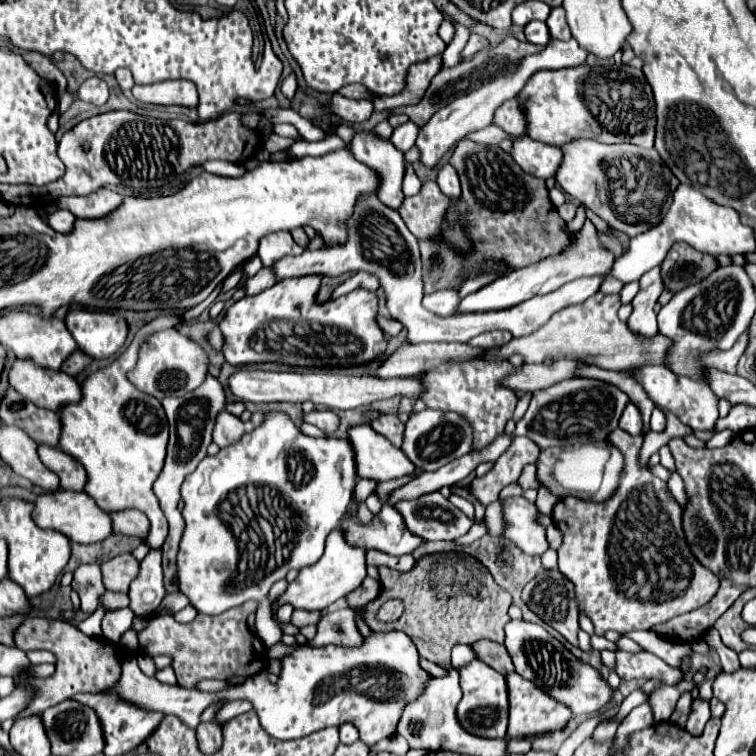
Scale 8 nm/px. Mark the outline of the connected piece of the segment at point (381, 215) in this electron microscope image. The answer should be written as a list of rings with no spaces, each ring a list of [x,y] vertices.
[[[373,194],[359,196],[353,216],[345,222],[347,226],[347,240],[343,244],[329,244],[319,250],[305,250],[301,256],[287,256],[273,264],[277,272],[277,280],[291,278],[291,276],[305,276],[305,274],[321,274],[321,276],[341,276],[345,272],[365,270],[379,278],[381,288],[387,296],[387,308],[395,320],[399,320],[407,332],[409,342],[469,342],[473,336],[489,332],[489,330],[509,330],[513,338],[527,336],[541,328],[557,310],[567,308],[571,304],[585,302],[593,294],[599,292],[603,280],[607,276],[583,276],[573,282],[563,284],[561,288],[533,296],[513,308],[505,308],[499,312],[475,312],[467,316],[455,314],[453,318],[441,318],[437,314],[427,312],[422,306],[424,296],[423,278],[421,278],[421,254],[417,238],[407,230],[403,218],[397,210],[387,208],[381,200]]]

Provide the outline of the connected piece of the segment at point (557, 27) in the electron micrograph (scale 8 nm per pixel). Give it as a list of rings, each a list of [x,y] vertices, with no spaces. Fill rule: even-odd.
[[[561,6],[551,10],[551,16],[547,18],[547,26],[549,26],[551,40],[569,40],[571,38],[571,30],[569,30],[569,24],[565,20],[565,12]]]

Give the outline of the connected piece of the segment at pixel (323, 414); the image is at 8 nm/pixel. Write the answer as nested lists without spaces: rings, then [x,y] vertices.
[[[317,410],[317,412],[305,414],[303,420],[317,426],[317,428],[321,428],[327,436],[337,432],[337,428],[339,428],[339,416],[335,412],[331,412],[331,410]]]

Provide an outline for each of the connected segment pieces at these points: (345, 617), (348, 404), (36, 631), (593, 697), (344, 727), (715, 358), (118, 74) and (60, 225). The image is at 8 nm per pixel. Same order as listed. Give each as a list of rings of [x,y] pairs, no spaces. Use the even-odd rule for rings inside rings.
[[[343,608],[337,612],[325,612],[317,624],[317,636],[309,642],[313,646],[323,644],[343,644],[355,646],[359,644],[361,634],[355,626],[355,614],[351,608]]]
[[[239,370],[229,378],[229,388],[241,402],[299,402],[311,400],[313,404],[323,404],[333,410],[347,410],[369,406],[375,400],[389,398],[395,394],[419,398],[423,392],[421,378],[391,378],[381,380],[373,376],[347,376],[347,374],[321,374],[321,372],[265,372],[265,370]]]
[[[25,618],[25,622],[15,632],[15,646],[21,650],[49,650],[55,654],[55,674],[51,678],[33,678],[29,684],[35,688],[33,702],[21,712],[27,714],[41,714],[45,708],[59,704],[65,698],[71,698],[79,692],[101,692],[115,684],[121,672],[121,659],[125,652],[105,638],[91,638],[83,634],[75,624],[59,618]]]
[[[511,620],[505,626],[505,648],[509,650],[517,674],[535,682],[543,692],[551,698],[565,704],[575,716],[589,716],[599,712],[609,704],[613,696],[613,688],[601,676],[597,668],[575,658],[571,650],[567,650],[557,638],[553,638],[545,628],[525,620]]]
[[[341,724],[339,726],[339,738],[343,744],[353,744],[359,738],[359,732],[353,724]]]
[[[749,330],[743,332],[737,342],[733,344],[733,348],[729,350],[719,350],[719,348],[713,348],[713,350],[707,350],[703,354],[703,364],[707,366],[713,366],[713,368],[719,368],[723,372],[729,372],[729,374],[735,374],[735,366],[739,362],[739,358],[743,356],[743,352],[747,350],[747,344],[749,344]]]
[[[117,68],[117,70],[115,70],[115,78],[117,78],[121,90],[131,90],[133,84],[135,84],[135,82],[133,82],[133,76],[131,76],[131,72],[129,72],[127,68]]]
[[[55,210],[53,214],[47,216],[47,224],[57,230],[57,232],[69,232],[73,228],[75,216],[71,216],[71,212],[67,210]]]

